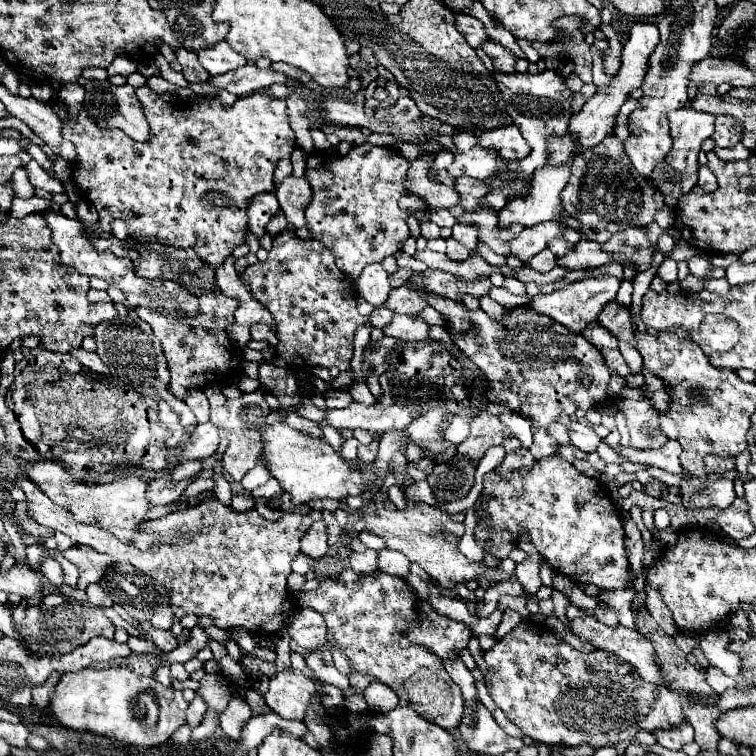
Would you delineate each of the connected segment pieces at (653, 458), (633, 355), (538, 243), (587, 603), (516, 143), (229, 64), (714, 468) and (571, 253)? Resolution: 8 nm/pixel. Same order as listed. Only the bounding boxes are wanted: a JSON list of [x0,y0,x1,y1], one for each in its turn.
[[614,440,684,474],[618,340,642,374],[510,220,566,264],[570,586,598,610],[478,124,530,160],[196,40,246,76],[706,456,734,474],[556,240,614,270]]

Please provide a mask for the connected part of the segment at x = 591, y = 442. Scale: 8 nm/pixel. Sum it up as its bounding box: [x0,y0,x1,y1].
[570,422,600,452]

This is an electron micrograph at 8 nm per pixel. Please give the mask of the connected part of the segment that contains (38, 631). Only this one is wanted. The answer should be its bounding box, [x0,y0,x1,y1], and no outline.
[18,594,114,654]

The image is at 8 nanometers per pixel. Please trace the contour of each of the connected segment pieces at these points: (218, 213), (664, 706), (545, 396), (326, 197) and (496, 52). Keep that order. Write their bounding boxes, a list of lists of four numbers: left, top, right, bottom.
[[50,84,296,268],[484,622,686,746],[426,294,626,460],[304,142,416,278],[482,40,516,74]]

